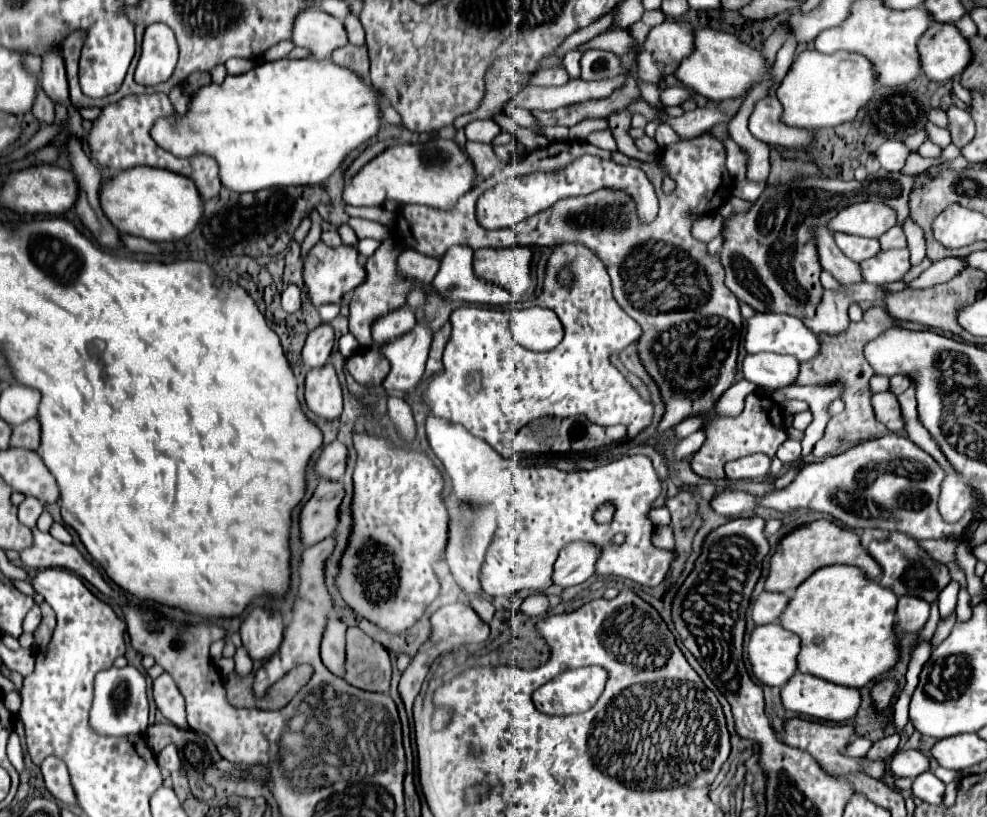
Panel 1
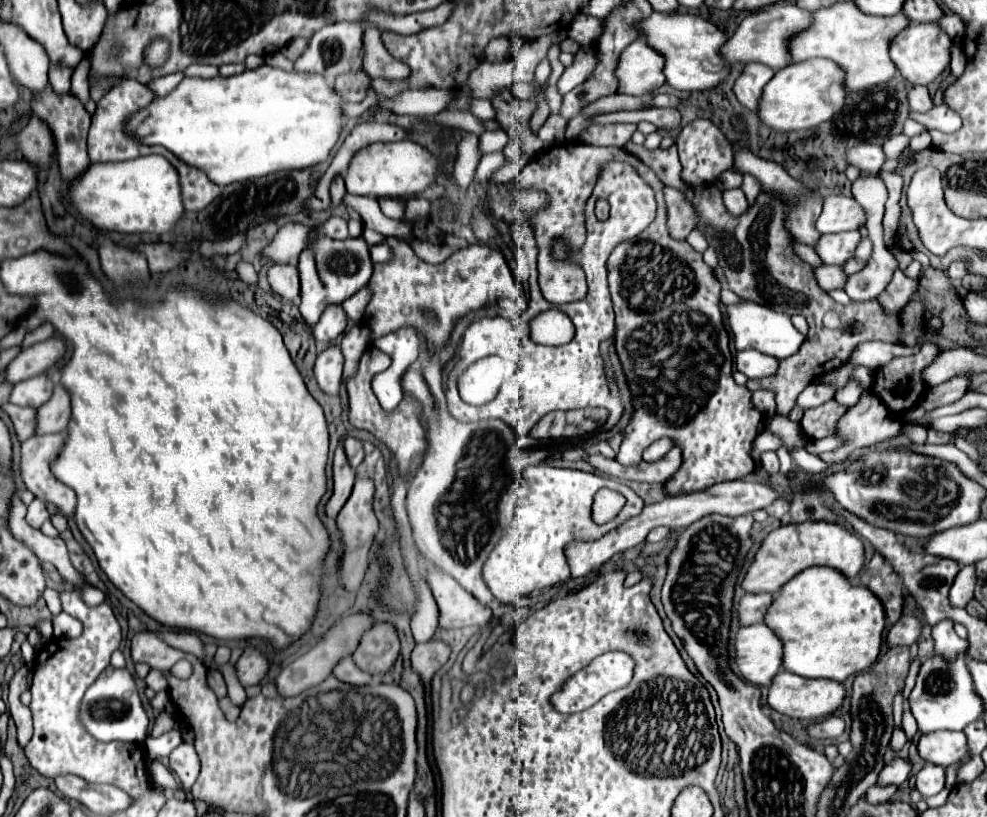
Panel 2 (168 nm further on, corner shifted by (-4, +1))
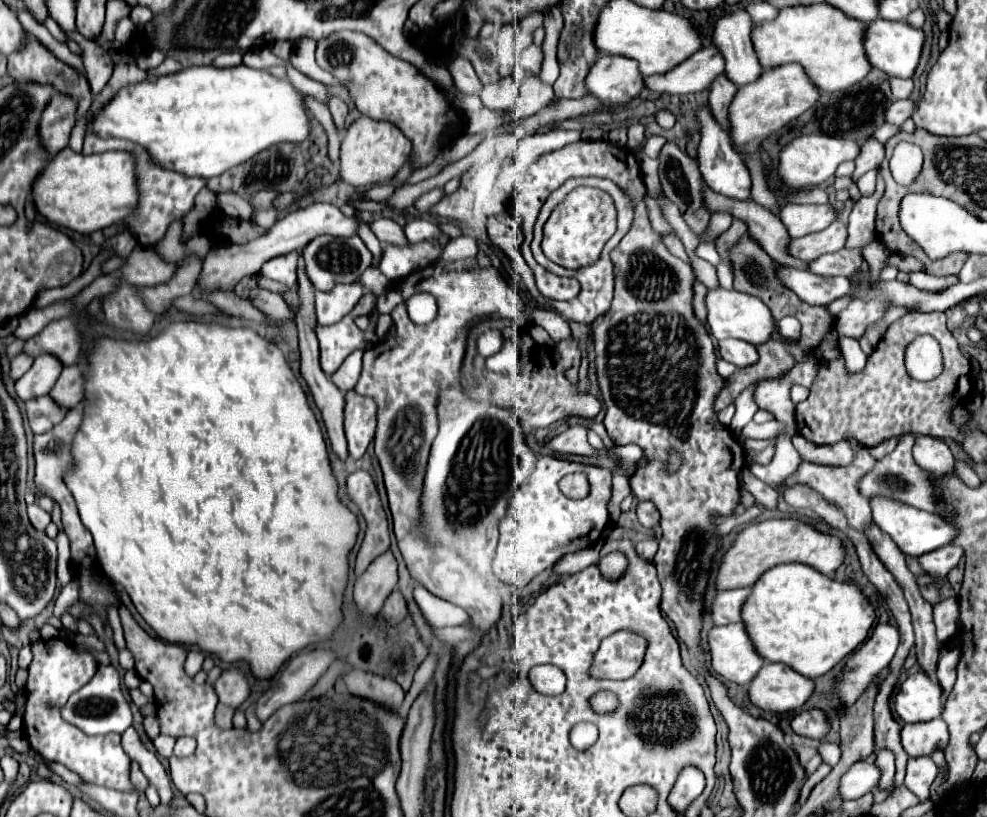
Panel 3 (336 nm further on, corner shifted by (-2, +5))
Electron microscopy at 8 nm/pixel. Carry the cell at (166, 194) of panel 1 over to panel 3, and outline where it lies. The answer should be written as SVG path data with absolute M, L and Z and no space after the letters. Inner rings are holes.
M66 147L44 167L34 183L32 195L38 213L42 213L50 223L78 233L100 231L124 221L126 215L138 207L140 189L134 155L128 151L82 155Z

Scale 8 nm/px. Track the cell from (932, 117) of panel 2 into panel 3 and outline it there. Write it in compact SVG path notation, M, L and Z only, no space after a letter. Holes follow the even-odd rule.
M894 101L890 109L886 111L886 121L894 125L902 125L906 119L910 119L916 111L916 101Z

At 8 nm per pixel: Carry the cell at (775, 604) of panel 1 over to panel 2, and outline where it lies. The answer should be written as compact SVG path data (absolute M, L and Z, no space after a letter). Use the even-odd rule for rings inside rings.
M746 593L738 603L738 621L740 625L754 625L762 621L762 613L766 613L766 607L770 605L772 595L770 593Z

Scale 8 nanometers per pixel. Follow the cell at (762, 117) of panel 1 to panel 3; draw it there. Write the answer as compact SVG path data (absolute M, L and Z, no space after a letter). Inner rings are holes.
M740 9L724 15L714 27L714 45L726 59L726 77L738 87L754 83L762 75L762 65L750 41L750 15Z

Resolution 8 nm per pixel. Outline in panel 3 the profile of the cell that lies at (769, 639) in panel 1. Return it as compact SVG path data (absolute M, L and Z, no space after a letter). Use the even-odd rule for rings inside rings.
M744 623L714 627L708 635L708 645L714 673L738 685L748 685L764 665L764 657L756 653Z

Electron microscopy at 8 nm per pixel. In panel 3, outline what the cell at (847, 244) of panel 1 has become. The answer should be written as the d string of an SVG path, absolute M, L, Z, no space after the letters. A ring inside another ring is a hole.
M834 221L830 227L826 227L820 233L810 233L798 239L792 239L790 253L802 261L816 261L820 255L836 253L846 245L846 225L842 221Z

